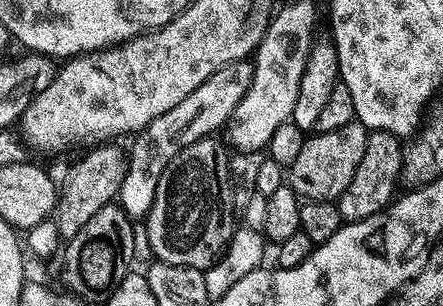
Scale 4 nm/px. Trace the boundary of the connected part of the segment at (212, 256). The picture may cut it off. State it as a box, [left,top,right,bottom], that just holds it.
[146,139,234,269]

